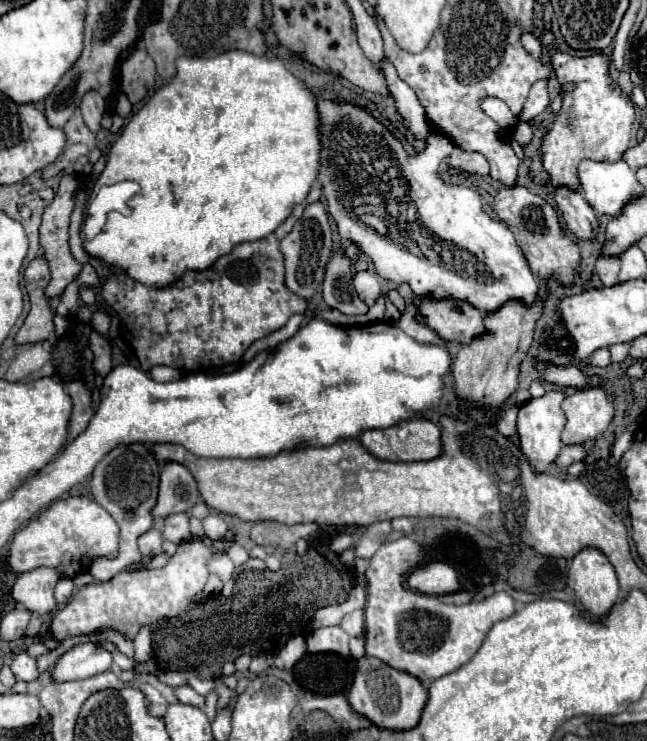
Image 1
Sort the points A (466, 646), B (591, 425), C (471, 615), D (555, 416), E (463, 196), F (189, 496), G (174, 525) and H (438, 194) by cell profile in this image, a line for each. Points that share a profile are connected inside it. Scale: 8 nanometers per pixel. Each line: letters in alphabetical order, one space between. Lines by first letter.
A C
B
D
E H
F
G

